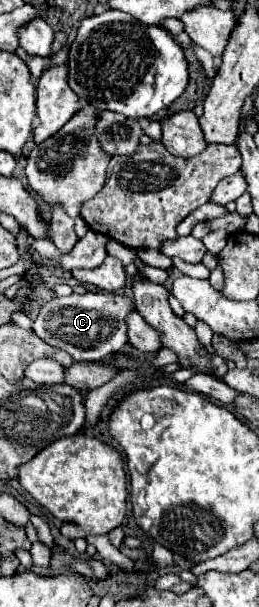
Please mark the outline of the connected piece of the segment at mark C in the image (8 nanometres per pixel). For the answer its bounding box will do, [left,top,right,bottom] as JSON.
[33,293,135,361]

